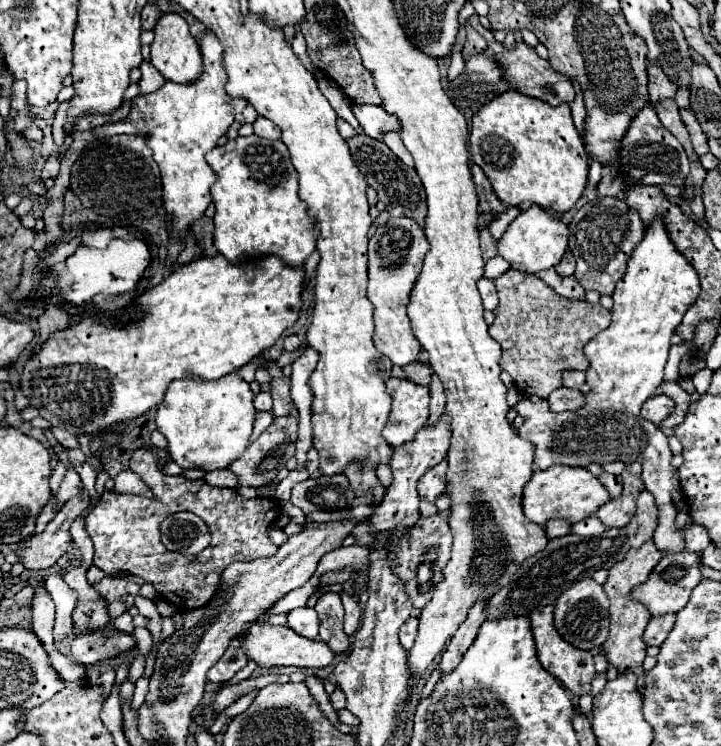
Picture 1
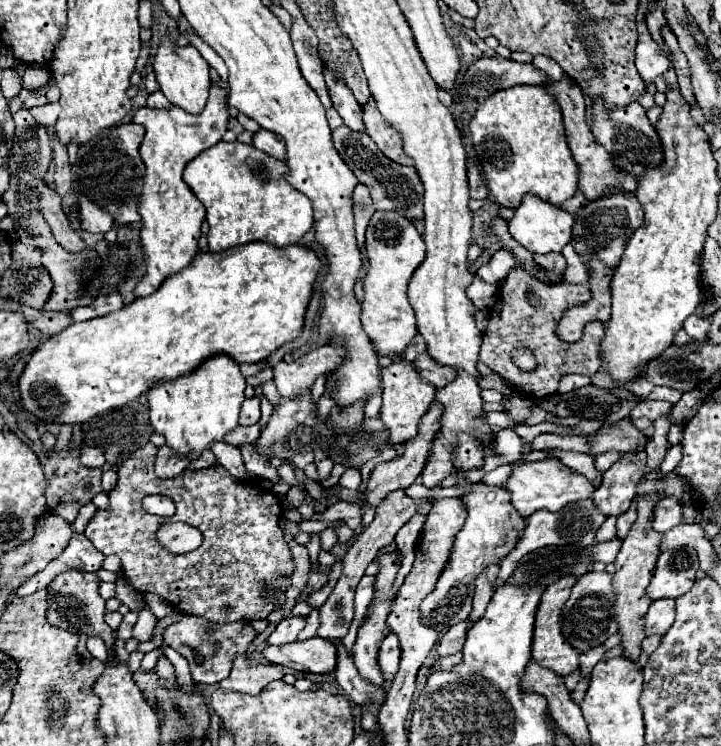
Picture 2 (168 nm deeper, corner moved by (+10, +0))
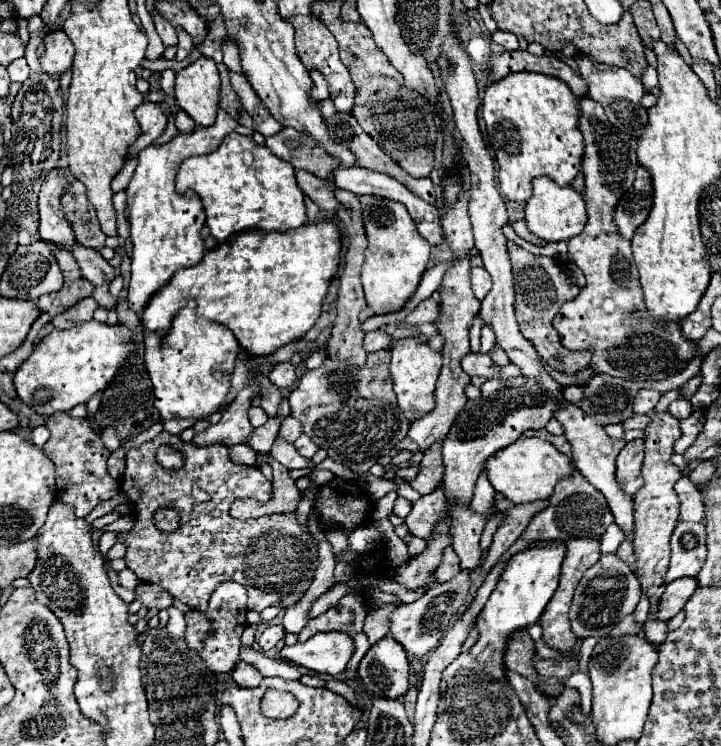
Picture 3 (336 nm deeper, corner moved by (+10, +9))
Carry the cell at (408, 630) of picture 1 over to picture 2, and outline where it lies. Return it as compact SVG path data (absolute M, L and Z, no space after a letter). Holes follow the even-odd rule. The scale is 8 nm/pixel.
M389 634L381 642L379 656L377 656L377 664L381 668L381 674L383 674L385 682L391 682L397 676L397 672L399 672L399 660L401 660L401 650L399 650L397 636Z

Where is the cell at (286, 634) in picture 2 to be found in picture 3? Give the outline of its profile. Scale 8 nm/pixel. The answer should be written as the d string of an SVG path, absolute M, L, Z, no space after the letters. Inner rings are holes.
M269 625L269 627L261 633L261 637L257 639L257 643L259 643L259 647L261 647L263 651L271 651L277 643L281 643L283 635L285 635L285 627L283 627L283 625Z

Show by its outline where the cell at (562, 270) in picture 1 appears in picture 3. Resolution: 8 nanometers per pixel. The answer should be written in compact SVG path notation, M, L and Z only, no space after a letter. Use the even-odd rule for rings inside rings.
M515 221L515 223L513 223L513 229L515 229L515 233L517 233L519 237L523 237L525 241L529 241L529 243L533 243L533 245L537 245L537 247L543 247L543 245L545 245L545 241L537 239L537 237L527 229L525 221Z

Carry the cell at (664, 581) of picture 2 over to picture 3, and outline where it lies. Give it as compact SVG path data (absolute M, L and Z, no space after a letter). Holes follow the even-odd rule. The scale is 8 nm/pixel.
M679 523L671 537L671 561L665 573L665 581L671 583L681 577L697 577L705 557L705 525Z

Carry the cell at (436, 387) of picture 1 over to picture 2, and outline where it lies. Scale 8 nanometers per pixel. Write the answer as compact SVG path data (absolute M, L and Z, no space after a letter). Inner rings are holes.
M437 438L433 444L433 456L429 456L429 462L421 474L421 482L427 488L441 486L441 480L445 480L451 474L451 446L445 438Z

